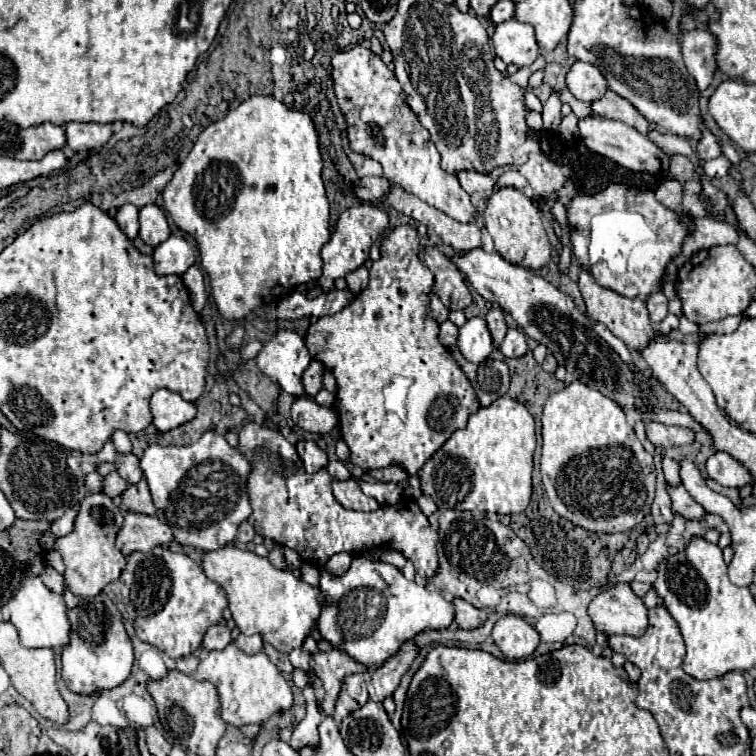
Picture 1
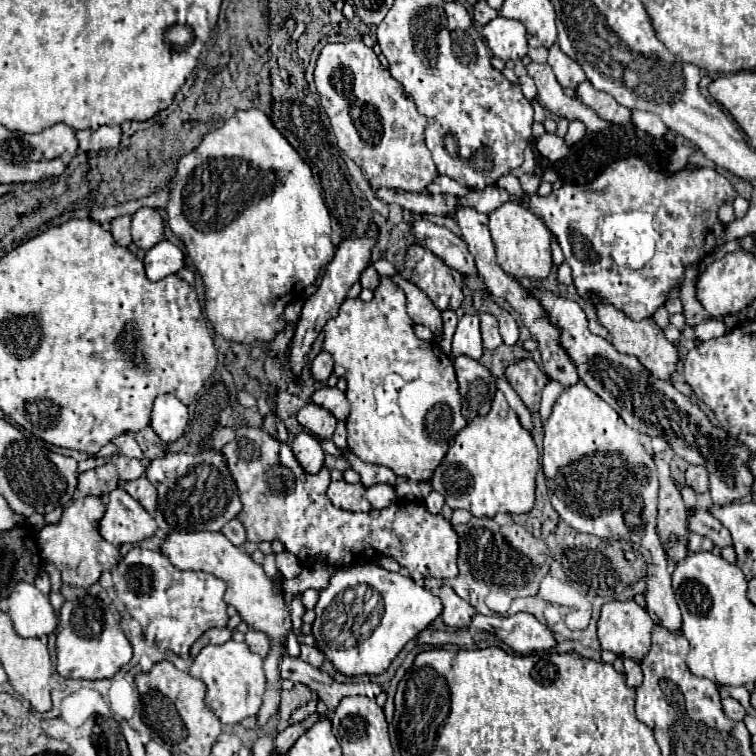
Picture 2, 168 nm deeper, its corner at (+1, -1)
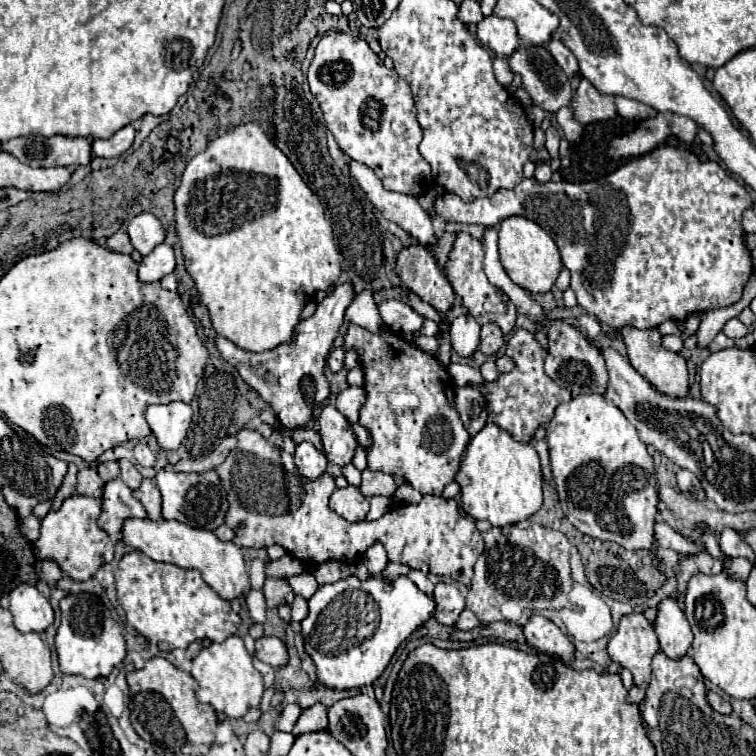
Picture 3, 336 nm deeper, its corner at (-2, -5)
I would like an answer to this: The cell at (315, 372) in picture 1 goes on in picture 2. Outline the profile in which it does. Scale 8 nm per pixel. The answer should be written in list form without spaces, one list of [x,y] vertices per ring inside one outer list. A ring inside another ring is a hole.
[[[320,351],[320,353],[316,355],[316,359],[312,361],[312,375],[314,375],[314,379],[326,381],[326,379],[330,377],[332,369],[334,369],[334,359],[330,357],[330,353]]]

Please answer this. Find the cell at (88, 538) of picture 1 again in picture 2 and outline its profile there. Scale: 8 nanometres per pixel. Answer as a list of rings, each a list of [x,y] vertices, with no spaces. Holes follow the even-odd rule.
[[[80,497],[74,499],[62,513],[56,525],[44,525],[36,535],[36,545],[40,549],[42,559],[54,563],[60,573],[62,581],[76,587],[90,587],[98,581],[100,573],[110,569],[118,563],[118,547],[106,543],[98,531],[98,521],[102,519],[106,505],[100,497]]]

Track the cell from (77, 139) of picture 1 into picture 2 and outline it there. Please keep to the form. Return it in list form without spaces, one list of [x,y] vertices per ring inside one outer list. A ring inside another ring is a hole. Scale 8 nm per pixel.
[[[102,125],[96,131],[76,131],[76,137],[80,141],[80,151],[104,151],[104,149],[114,149],[120,145],[120,135],[122,129],[118,125]]]

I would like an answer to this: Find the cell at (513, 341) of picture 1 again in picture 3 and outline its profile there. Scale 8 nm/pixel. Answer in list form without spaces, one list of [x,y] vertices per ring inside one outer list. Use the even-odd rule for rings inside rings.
[[[467,233],[457,235],[453,251],[451,251],[451,261],[445,267],[445,273],[455,289],[455,293],[463,299],[463,305],[467,307],[469,315],[477,319],[479,325],[485,323],[495,323],[505,335],[509,335],[515,327],[515,317],[517,317],[517,309],[515,305],[509,301],[507,295],[503,295],[497,287],[493,287],[481,267],[481,259],[483,259],[483,251],[481,251],[481,241],[471,239]]]

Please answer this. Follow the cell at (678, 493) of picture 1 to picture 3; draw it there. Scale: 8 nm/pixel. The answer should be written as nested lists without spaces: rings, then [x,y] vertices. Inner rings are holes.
[[[723,529],[717,537],[719,547],[727,557],[747,557],[749,561],[755,559],[751,547],[745,547],[745,543],[741,543],[741,535],[735,529]]]

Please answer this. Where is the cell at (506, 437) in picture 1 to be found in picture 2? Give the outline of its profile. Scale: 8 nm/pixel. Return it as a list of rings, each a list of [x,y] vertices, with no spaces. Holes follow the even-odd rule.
[[[496,391],[492,409],[486,417],[476,417],[470,421],[454,439],[454,445],[438,465],[432,477],[434,491],[442,493],[446,505],[452,509],[466,509],[474,517],[492,517],[496,513],[528,513],[534,507],[534,491],[536,491],[536,473],[538,473],[538,449],[532,435],[520,425],[516,413],[508,407],[502,391]]]

